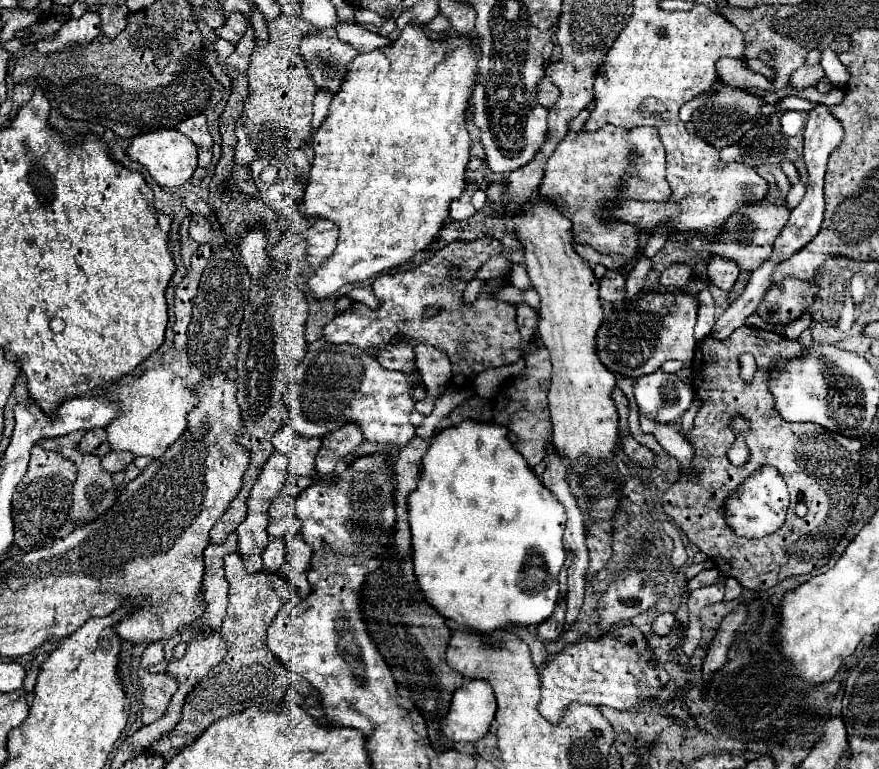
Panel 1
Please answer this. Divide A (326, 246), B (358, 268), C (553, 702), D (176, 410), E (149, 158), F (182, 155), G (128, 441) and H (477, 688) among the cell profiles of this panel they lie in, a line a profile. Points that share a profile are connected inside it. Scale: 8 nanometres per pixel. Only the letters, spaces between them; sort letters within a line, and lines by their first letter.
A
B
C
D G
E F
H

